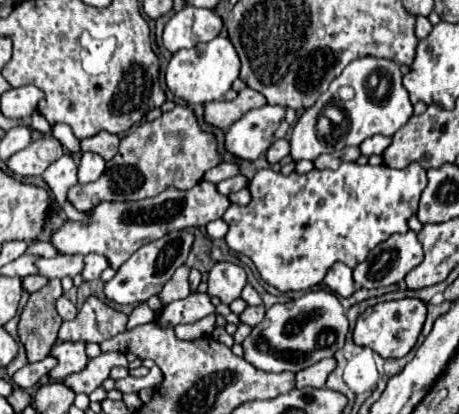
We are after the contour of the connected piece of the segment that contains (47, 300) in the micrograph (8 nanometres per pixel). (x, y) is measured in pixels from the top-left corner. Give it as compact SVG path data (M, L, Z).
M49 280L41 290L29 296L21 312L19 340L25 346L29 364L43 360L57 342L57 332L63 322L55 310L55 300L59 300L59 296L63 296L61 280Z

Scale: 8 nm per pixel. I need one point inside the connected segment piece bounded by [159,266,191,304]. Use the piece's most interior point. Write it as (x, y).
(178, 287)

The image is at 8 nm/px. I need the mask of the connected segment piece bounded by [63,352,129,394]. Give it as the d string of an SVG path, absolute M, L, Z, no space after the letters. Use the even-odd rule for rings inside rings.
M107 352L107 354L99 354L97 358L89 360L89 364L85 366L85 370L71 374L63 380L63 384L67 388L71 388L75 394L91 394L95 388L99 388L103 384L103 380L109 378L109 370L113 366L122 366L128 368L129 362L125 360L125 354L121 352Z

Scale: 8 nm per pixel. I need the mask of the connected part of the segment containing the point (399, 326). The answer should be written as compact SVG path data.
M417 298L375 304L373 308L367 308L363 314L359 314L353 330L353 342L359 346L371 348L381 358L403 358L415 346L421 334L425 316L427 316L427 306Z

